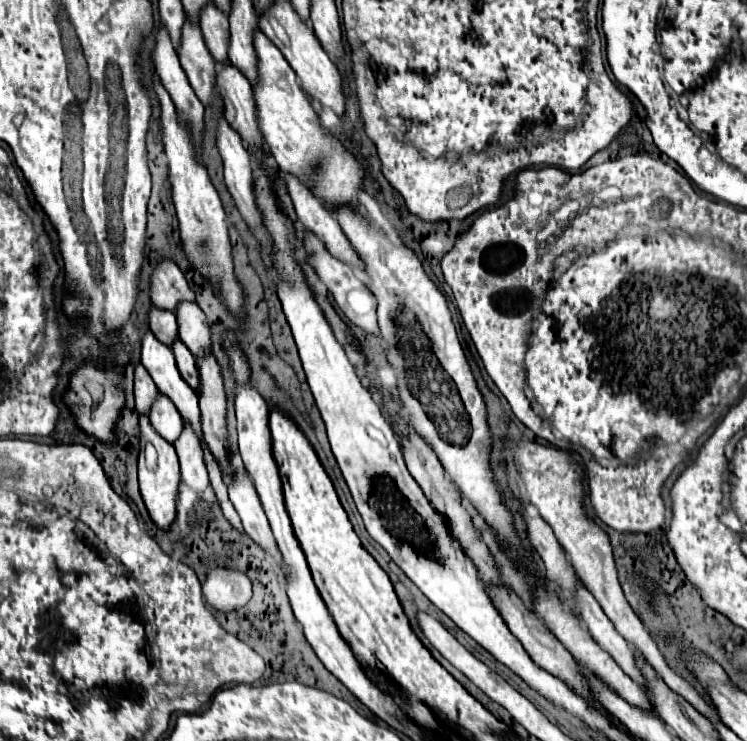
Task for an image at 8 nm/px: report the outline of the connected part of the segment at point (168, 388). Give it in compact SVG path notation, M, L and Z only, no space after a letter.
M151 332L143 336L143 348L141 348L141 362L151 374L153 382L157 384L159 392L169 396L173 400L175 408L183 416L183 420L189 420L193 428L197 428L197 436L201 436L201 412L197 404L197 394L189 388L189 384L181 378L173 350L165 344L161 344Z

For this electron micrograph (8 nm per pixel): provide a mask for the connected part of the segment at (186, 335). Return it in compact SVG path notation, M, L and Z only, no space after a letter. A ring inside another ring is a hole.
M181 302L175 316L179 322L179 338L191 354L195 358L201 356L201 352L211 354L211 330L203 310L197 304Z

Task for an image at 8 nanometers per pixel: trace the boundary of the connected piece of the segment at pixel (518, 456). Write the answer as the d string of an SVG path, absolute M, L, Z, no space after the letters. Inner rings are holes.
M527 442L523 448L515 450L515 460L519 464L519 472L521 478L525 482L527 488L527 498L531 504L535 504L539 508L539 514L543 516L543 520L553 528L559 544L565 548L565 552L571 558L571 564L577 572L577 576L581 576L583 584L589 588L589 592L593 592L593 596L597 596L597 602L601 604L603 612L607 614L607 618L615 624L617 632L631 644L637 648L637 652L645 658L645 662L649 662L649 666L661 676L661 680L679 696L683 696L697 712L701 712L705 718L709 718L711 722L717 720L717 710L713 706L709 706L703 696L677 672L673 672L669 668L669 664L665 662L663 654L659 652L657 644L653 642L653 638L649 636L649 632L643 628L641 620L637 618L637 614L631 610L629 602L623 596L619 578L617 578L617 568L613 562L613 554L611 554L611 544L609 544L609 536L607 532L593 520L587 516L585 506L583 506L583 478L585 472L583 468L577 464L577 460L559 448L553 446L543 446L543 444L535 444L535 442Z

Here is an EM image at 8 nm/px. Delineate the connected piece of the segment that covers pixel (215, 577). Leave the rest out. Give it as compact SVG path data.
M209 564L209 576L203 584L203 594L213 610L235 612L251 600L251 582L243 572L233 572L227 568L213 568Z

